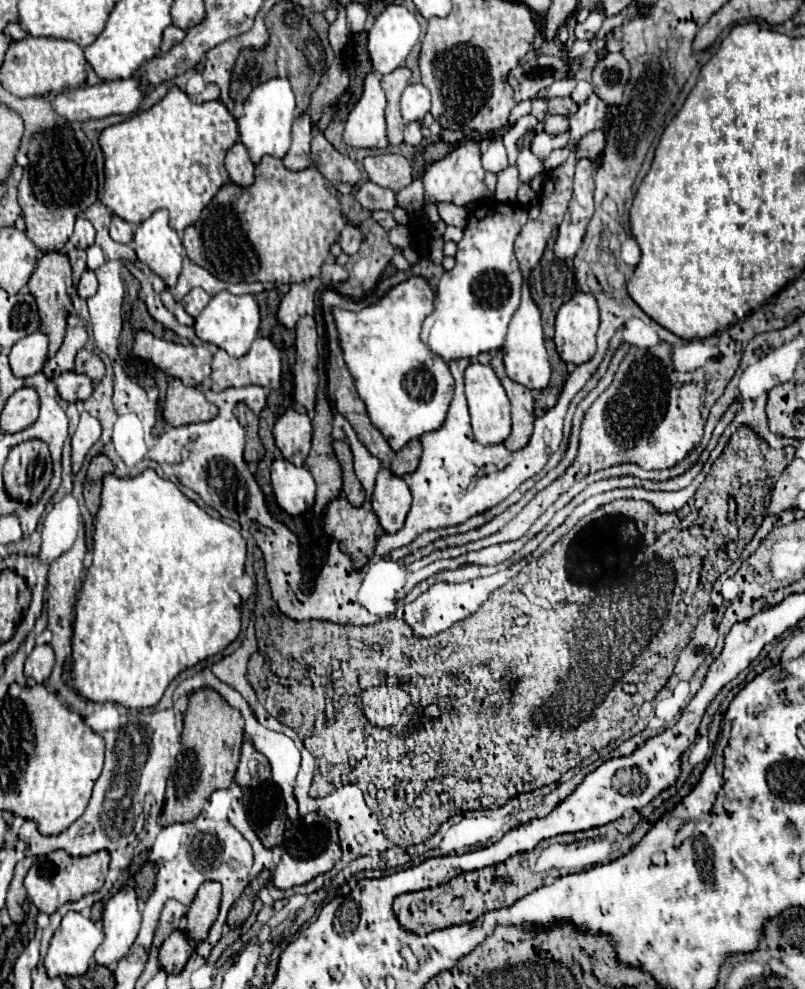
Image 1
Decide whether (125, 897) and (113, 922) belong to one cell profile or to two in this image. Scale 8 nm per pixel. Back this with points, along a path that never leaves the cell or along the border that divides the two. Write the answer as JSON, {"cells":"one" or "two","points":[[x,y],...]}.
{"cells":"one","points":[[119,910]]}

